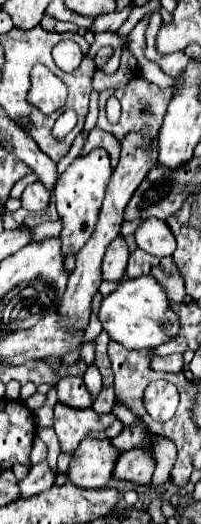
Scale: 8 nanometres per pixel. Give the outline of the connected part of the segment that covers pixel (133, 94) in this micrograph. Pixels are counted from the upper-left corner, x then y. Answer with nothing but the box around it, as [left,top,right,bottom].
[97,75,167,141]

